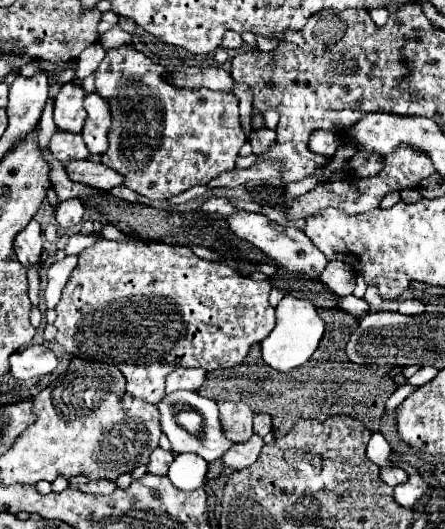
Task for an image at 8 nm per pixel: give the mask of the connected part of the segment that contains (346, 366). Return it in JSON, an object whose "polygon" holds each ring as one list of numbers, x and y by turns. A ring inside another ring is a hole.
{"polygon":[[320,308,318,314,326,322,326,334,314,352,314,358,306,362,306,366,290,370,290,374,270,370,270,366,262,362,260,346,252,344,242,364,208,372,206,382,200,386,198,394,210,400,242,400,256,414,262,412,272,416,272,432,276,438,288,434,300,418,326,420,328,414,348,414,352,418,360,418,372,432,376,432,384,414,384,404,398,386,388,374,390,370,378,366,360,366,346,358,346,342,358,326,354,316,336,308]]}

